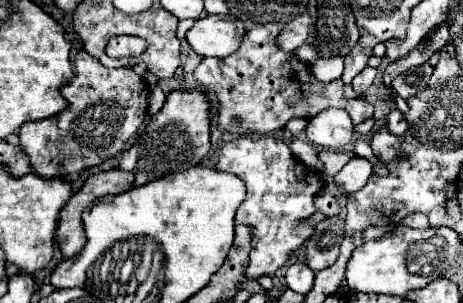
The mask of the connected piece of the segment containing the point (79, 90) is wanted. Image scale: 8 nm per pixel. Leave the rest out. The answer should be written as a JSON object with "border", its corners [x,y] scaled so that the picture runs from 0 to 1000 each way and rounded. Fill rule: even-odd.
{"border":[[[171,165],[162,185],[162,251],[136,310],[149,330],[149,363],[89,403],[58,403],[41,429],[45,488],[67,528],[67,548],[89,581],[123,581],[127,568],[175,568],[214,548],[266,495],[300,416],[317,389],[322,277],[274,224],[227,224],[205,185]]]}

